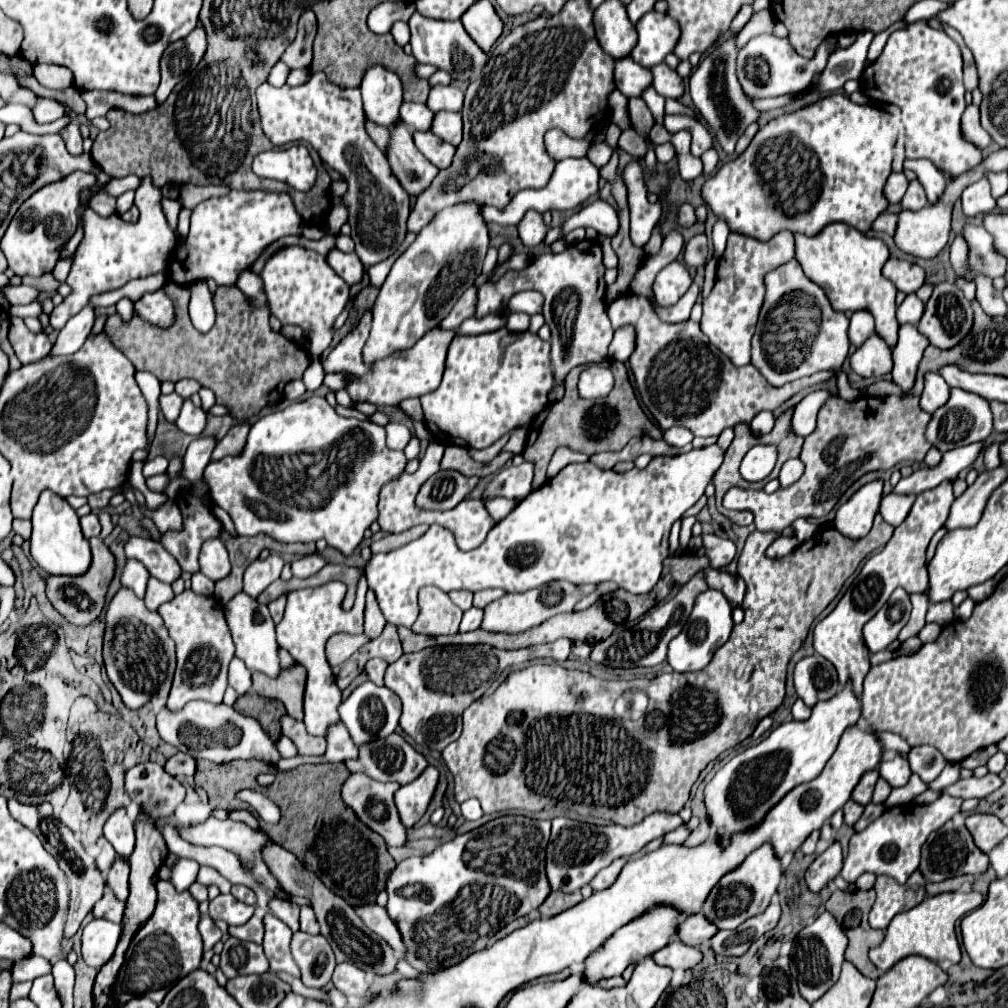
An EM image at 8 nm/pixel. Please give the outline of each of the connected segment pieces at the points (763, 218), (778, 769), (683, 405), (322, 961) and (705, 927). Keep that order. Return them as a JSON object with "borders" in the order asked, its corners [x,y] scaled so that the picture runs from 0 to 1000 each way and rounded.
{"borders":[[[[825,93],[825,95],[815,97],[815,99],[812,99],[804,105],[798,105],[798,107],[786,111],[786,113],[776,113],[776,115],[764,119],[758,127],[752,129],[752,133],[746,137],[744,145],[732,157],[720,161],[704,179],[700,179],[700,183],[696,187],[696,194],[698,194],[700,202],[706,206],[706,210],[712,216],[718,216],[722,220],[726,230],[734,230],[734,232],[740,232],[740,234],[746,234],[746,236],[752,236],[752,238],[764,238],[774,228],[784,228],[784,230],[794,230],[794,232],[800,232],[800,234],[808,234],[819,222],[825,222],[825,220],[837,220],[837,222],[841,222],[841,224],[845,224],[853,230],[861,230],[865,226],[865,220],[881,206],[881,198],[877,194],[877,183],[879,183],[879,177],[885,171],[885,155],[887,155],[887,143],[889,143],[889,135],[891,135],[891,127],[885,119],[887,119],[887,115],[879,109],[867,107],[863,103],[847,103],[843,97],[839,97],[835,93]]],[[[837,679],[837,683],[825,690],[825,694],[813,694],[813,698],[806,702],[802,714],[774,718],[754,738],[744,740],[728,750],[718,762],[710,766],[698,786],[698,796],[710,827],[716,829],[716,833],[722,833],[726,825],[750,819],[758,808],[788,780],[810,772],[829,744],[835,726],[841,720],[847,720],[851,712],[853,694],[845,687],[845,679]]],[[[619,292],[601,306],[601,312],[609,327],[621,321],[631,325],[631,345],[627,355],[623,355],[623,361],[639,403],[657,427],[679,423],[688,433],[712,433],[718,425],[726,425],[732,419],[744,419],[756,407],[768,409],[786,391],[827,373],[827,369],[812,369],[768,385],[746,361],[736,365],[726,363],[722,353],[708,345],[696,331],[692,319],[681,317],[675,321],[661,321],[653,317],[639,294]]],[[[292,925],[290,929],[290,948],[300,964],[302,978],[321,980],[331,964],[333,952],[331,944],[321,933],[321,929],[308,929],[304,925]]],[[[694,905],[694,907],[688,907],[688,909],[679,911],[679,913],[673,917],[671,929],[673,929],[673,933],[675,933],[677,937],[681,937],[681,938],[694,938],[694,937],[698,937],[700,933],[704,933],[710,925],[712,925],[712,921],[710,921],[706,915],[702,915],[702,913],[698,911],[698,907]]]]}

